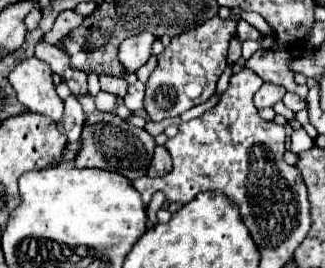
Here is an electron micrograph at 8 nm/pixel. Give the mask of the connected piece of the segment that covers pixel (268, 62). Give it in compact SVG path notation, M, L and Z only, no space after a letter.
M257 50L245 64L257 72L265 82L273 82L279 86L285 86L289 92L299 94L301 98L307 98L307 86L299 86L293 76L295 72L291 72L289 62L293 60L293 56L289 54L289 50Z

